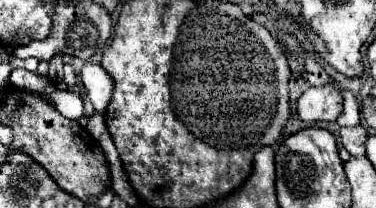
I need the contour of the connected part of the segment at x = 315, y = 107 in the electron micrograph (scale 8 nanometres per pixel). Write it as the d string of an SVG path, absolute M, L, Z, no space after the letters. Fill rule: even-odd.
M336 83L308 87L298 99L298 117L302 121L336 121L342 111L342 93Z

